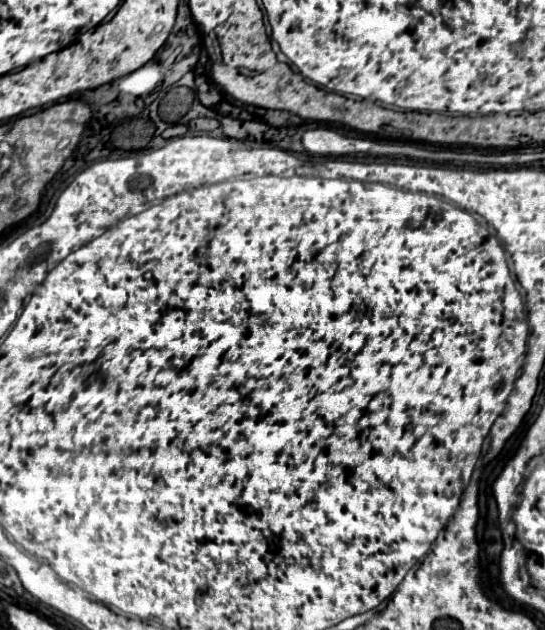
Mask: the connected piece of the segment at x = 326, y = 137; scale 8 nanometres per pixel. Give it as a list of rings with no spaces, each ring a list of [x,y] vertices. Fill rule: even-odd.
[[[325,127],[305,131],[301,141],[309,153],[317,153],[317,155],[349,155],[349,153],[373,151],[373,141],[343,137],[337,131]]]

